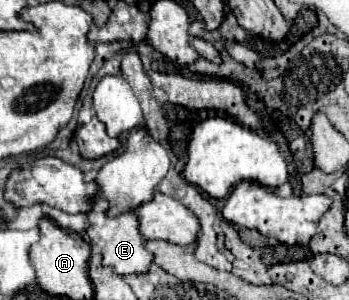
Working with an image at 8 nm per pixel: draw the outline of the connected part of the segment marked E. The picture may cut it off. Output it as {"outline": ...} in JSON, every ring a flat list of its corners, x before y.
{"outline":[[101,197,93,201,93,211,89,213,91,229,89,239,91,241,103,241,103,265,111,267,117,275,141,275,149,271,149,265,153,263,153,253,145,249,145,237,141,237,139,221,135,213,125,213,121,217,107,217,109,203]]}

